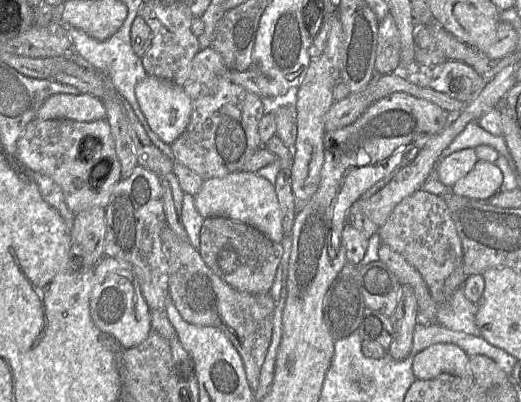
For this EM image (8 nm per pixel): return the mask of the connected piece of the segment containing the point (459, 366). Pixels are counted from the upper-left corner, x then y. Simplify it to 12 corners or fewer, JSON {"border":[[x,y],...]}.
{"border":[[438,343],[415,355],[416,379],[463,375],[469,356]]}

